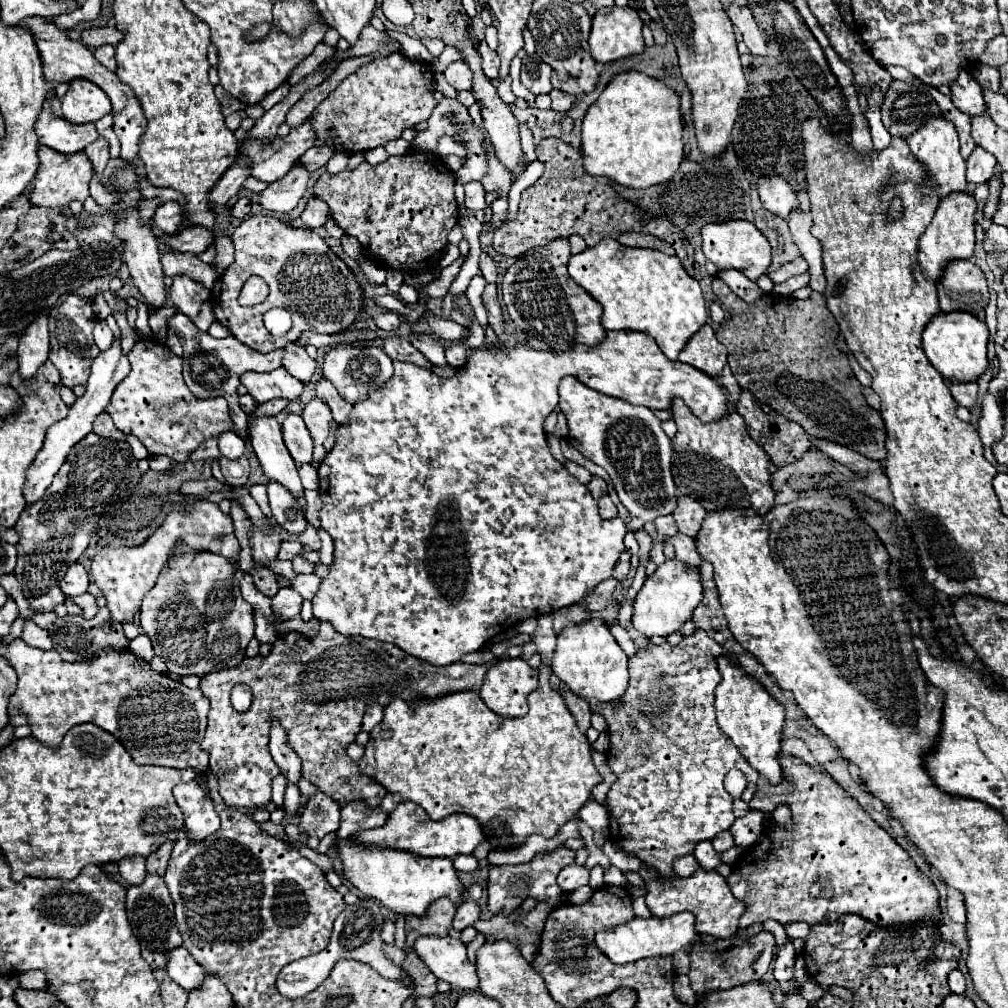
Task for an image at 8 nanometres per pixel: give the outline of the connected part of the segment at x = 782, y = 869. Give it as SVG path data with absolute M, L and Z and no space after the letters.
M781 755L779 763L783 767L783 783L775 787L759 777L757 793L749 807L769 815L775 805L787 803L793 813L793 827L777 829L775 825L775 829L771 829L769 821L757 845L753 845L753 849L749 851L743 851L733 863L733 875L727 879L727 883L731 887L731 893L745 903L745 913L739 919L739 931L765 919L775 919L783 925L793 921L819 925L837 921L837 917L843 915L861 915L873 925L881 927L915 921L933 921L933 925L939 927L941 907L937 889L931 879L927 879L917 869L909 853L881 825L877 825L871 815L853 797L849 797L827 773L813 769L797 757Z

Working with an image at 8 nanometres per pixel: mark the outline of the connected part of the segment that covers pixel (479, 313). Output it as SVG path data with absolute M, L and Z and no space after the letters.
M479 273L479 275L475 275L475 277L471 279L471 283L469 283L469 287L467 287L467 299L469 299L469 303L471 303L473 311L475 311L475 317L477 317L479 325L481 325L483 329L487 329L487 327L489 327L489 323L487 323L487 311L485 311L485 305L483 305L483 301L481 301L483 287L485 287L485 277Z

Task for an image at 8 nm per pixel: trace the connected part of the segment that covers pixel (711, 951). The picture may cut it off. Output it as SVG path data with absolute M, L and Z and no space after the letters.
M763 931L749 941L727 941L717 939L713 945L697 945L691 949L691 969L689 969L689 981L695 995L701 999L707 991L721 991L737 985L745 985L747 981L759 981L767 973L771 959L773 959L773 947L775 937L769 931Z

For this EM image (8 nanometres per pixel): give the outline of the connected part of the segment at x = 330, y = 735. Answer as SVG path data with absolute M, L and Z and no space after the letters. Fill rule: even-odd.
M319 621L319 633L313 637L307 637L299 631L291 631L283 637L279 637L267 657L245 657L241 665L233 669L223 669L217 673L209 673L201 679L199 689L205 693L205 697L211 703L209 721L207 721L207 733L201 743L201 749L209 755L209 769L219 779L219 795L229 807L265 807L271 803L271 781L279 775L277 765L271 759L269 753L269 729L273 721L283 725L287 731L287 741L295 749L295 753L301 757L303 763L303 775L307 781L319 787L327 797L333 797L339 807L345 807L349 803L361 801L369 807L379 807L381 799L387 795L387 791L377 785L371 777L361 775L359 765L349 759L347 747L355 741L355 735L361 731L361 719L365 715L367 705L377 703L381 707L387 707L393 699L401 697L409 703L417 699L439 699L449 693L457 691L479 691L487 665L469 665L469 663L453 663L445 667L429 665L413 655L407 655L395 645L365 639L365 637L345 637L337 633L329 621ZM235 685L249 685L253 691L253 703L247 711L235 711L231 707L229 691Z

